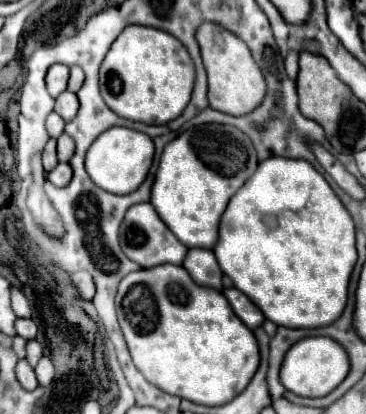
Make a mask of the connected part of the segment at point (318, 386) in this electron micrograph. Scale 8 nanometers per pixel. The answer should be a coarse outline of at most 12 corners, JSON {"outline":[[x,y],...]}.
{"outline":[[306,337],[284,355],[280,383],[324,397],[348,375],[346,351]]}

